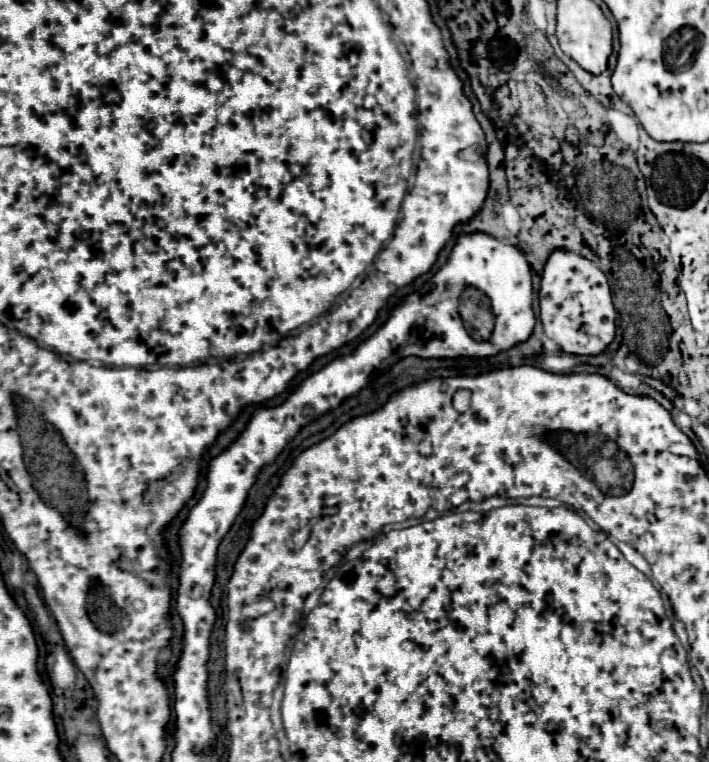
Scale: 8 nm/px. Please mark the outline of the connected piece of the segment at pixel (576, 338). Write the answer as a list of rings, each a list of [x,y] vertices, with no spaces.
[[[563,247],[553,249],[551,255],[547,257],[547,263],[545,263],[543,273],[541,273],[539,317],[541,317],[541,323],[543,323],[547,337],[553,339],[561,347],[561,351],[577,353],[577,355],[601,353],[615,339],[615,317],[617,317],[605,273],[593,261],[585,259],[583,255],[579,255],[575,251],[567,251]]]

